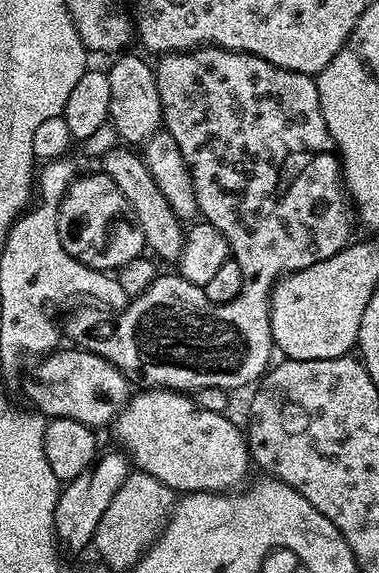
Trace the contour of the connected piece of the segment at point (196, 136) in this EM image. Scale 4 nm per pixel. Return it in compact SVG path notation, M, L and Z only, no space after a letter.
M205 46L203 48L193 48L190 52L170 52L159 57L160 61L155 61L154 71L156 74L156 85L158 86L158 98L162 102L162 114L164 119L162 121L163 131L168 132L174 138L174 142L178 142L178 150L182 150L182 158L186 162L186 166L190 170L192 175L192 181L194 182L194 190L196 191L196 197L198 198L198 206L200 207L199 215L203 217L207 223L213 224L218 230L222 230L222 238L226 238L226 242L230 246L232 251L231 259L238 262L238 266L242 266L242 290L238 294L238 298L234 298L230 302L225 304L213 304L211 305L210 311L212 311L212 316L196 316L196 296L198 300L198 290L192 284L186 284L183 282L175 282L176 284L163 284L163 282L157 282L150 285L142 294L131 297L128 301L128 305L122 309L119 313L120 316L116 321L108 320L105 324L100 324L96 328L96 312L97 309L92 306L84 306L88 308L76 308L68 316L68 321L63 321L62 332L65 337L68 336L73 345L77 348L83 348L86 352L93 352L98 354L102 358L106 358L114 366L118 366L118 370L124 373L125 376L131 378L133 381L136 380L145 389L150 388L169 388L171 392L182 392L185 394L195 394L198 390L206 390L207 388L226 388L229 390L235 390L235 388L244 388L247 384L255 385L257 381L263 377L264 373L268 371L270 365L273 363L272 352L274 356L274 345L272 342L272 327L270 326L270 302L272 301L272 288L276 285L276 281L280 279L281 276L287 276L290 272L297 272L298 270L306 270L306 266L314 266L314 262L322 262L323 260L329 260L334 254L338 254L342 249L347 248L350 241L353 239L352 236L352 220L354 224L354 205L344 187L344 182L342 179L342 161L336 151L336 143L332 141L332 135L328 129L328 123L326 118L322 118L322 106L320 105L320 99L318 98L318 86L316 85L315 79L313 77L307 76L306 74L298 74L297 72L287 72L282 70L278 66L274 66L270 62L266 62L266 58L258 58L254 54L246 54L245 52L231 52L225 48L214 48L211 46Z

